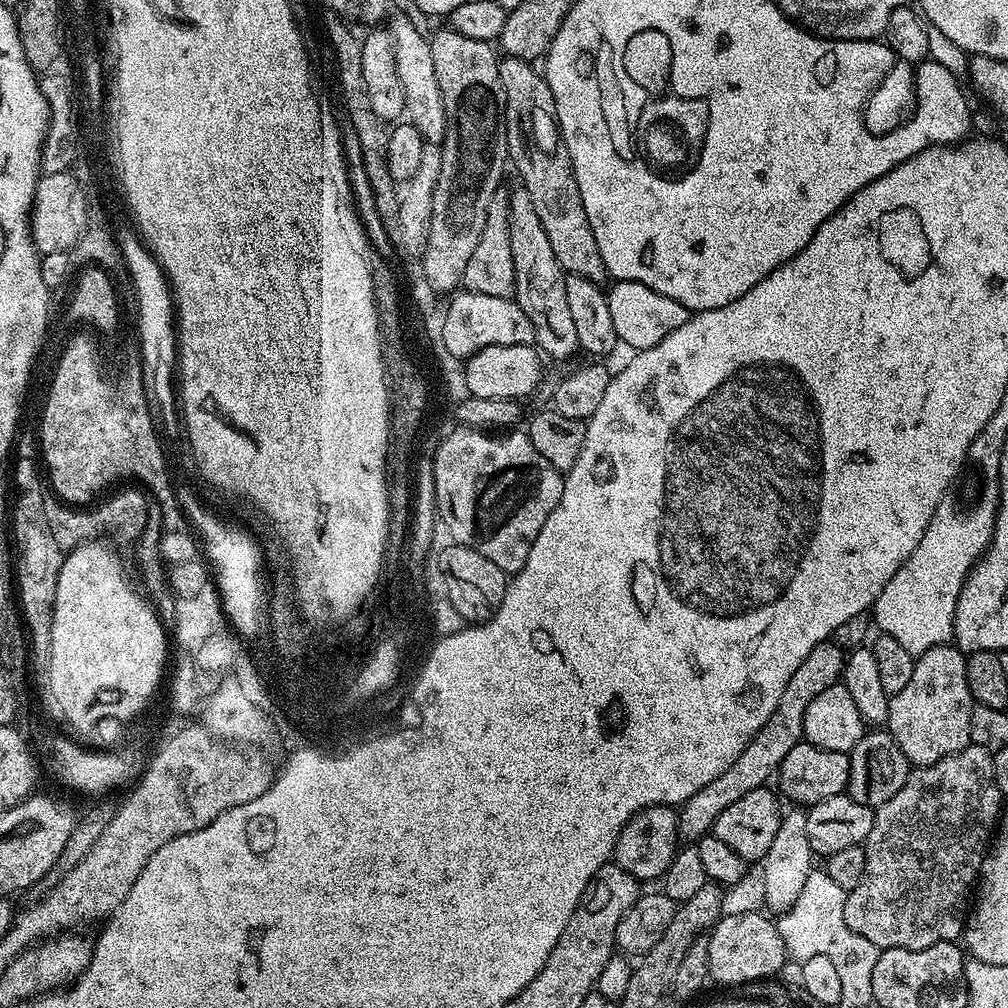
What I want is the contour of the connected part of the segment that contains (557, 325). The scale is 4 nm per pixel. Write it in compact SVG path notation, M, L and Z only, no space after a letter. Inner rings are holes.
M517 190L508 200L508 219L510 221L510 248L514 254L516 271L516 305L530 318L536 335L535 347L545 357L553 356L564 360L578 352L580 343L574 330L574 321L570 318L570 306L566 302L565 270L558 262L554 250L550 247L550 238L542 230L542 221L530 202L530 194Z

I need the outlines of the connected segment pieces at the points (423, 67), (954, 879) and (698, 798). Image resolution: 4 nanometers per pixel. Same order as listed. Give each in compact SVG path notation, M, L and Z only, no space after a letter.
M396 16L390 23L392 40L396 43L396 61L398 62L398 78L402 82L404 95L404 116L407 123L413 124L429 144L444 143L446 130L446 110L442 90L438 86L438 74L434 74L434 54L429 37L423 36L404 16Z
M971 743L962 750L942 758L925 768L913 767L906 778L906 786L890 798L881 808L875 809L876 817L874 826L870 826L870 834L863 843L866 858L866 870L862 874L862 882L854 886L844 897L844 917L846 926L850 924L965 924L970 906L970 899L977 883L981 863L990 847L990 841L994 836L994 829L1002 815L1000 809L1002 797L998 786L994 782L994 766L992 765L992 753L982 746Z
M825 642L810 650L806 662L802 662L802 666L794 670L794 678L790 678L786 691L782 694L782 702L778 702L774 714L766 718L766 726L758 730L758 734L748 743L746 750L738 754L734 766L730 766L726 774L714 778L710 786L698 790L698 794L694 794L694 798L690 798L679 809L678 832L683 839L684 836L688 839L685 841L695 842L709 835L718 814L722 814L726 806L738 802L738 798L750 794L750 790L765 787L769 783L768 779L771 776L773 779L779 773L782 758L786 758L786 754L790 754L790 750L794 750L794 746L798 746L804 740L806 706L810 706L810 702L814 702L814 698L818 698L822 690L838 683L844 670L845 655L845 649L835 642Z

